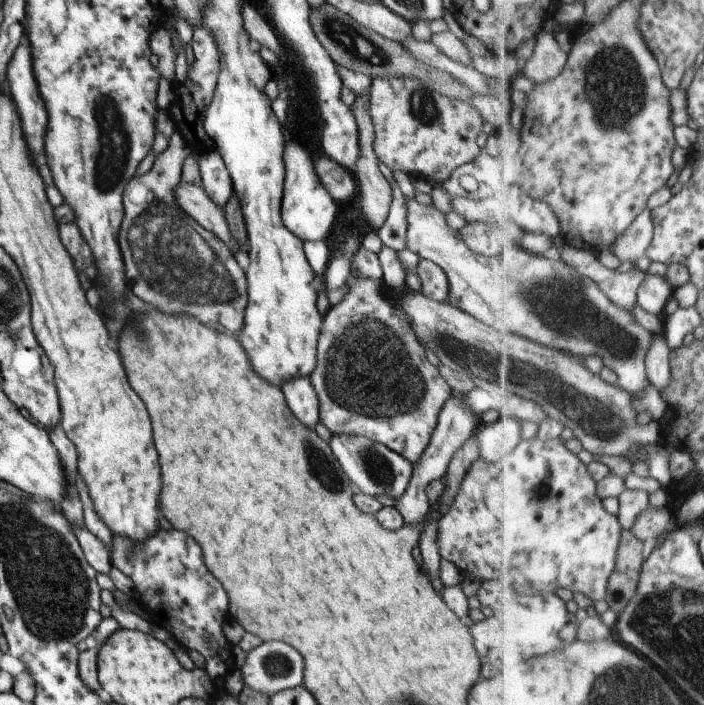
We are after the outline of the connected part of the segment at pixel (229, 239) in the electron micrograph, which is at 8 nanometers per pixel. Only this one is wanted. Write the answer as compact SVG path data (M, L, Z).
M180 180L178 188L174 190L174 198L178 206L192 220L196 220L202 228L214 233L222 242L230 246L235 254L238 252L238 242L230 234L230 228L226 222L225 210L222 210L200 185L200 183L188 183Z

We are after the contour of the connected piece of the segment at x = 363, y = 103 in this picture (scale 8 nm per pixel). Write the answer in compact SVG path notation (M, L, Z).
M358 94L354 100L350 110L356 119L358 125L358 132L360 133L360 156L356 162L356 170L354 172L358 180L358 208L362 218L366 220L366 224L370 226L371 230L378 230L387 219L390 204L392 204L392 196L394 190L392 185L388 182L385 176L379 169L380 160L374 152L374 124L372 116L370 116L370 100L369 94Z

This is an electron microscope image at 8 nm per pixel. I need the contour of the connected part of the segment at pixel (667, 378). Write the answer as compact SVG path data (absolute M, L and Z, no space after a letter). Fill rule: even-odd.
M656 334L652 340L652 350L648 352L648 376L660 393L672 385L672 348L666 334Z

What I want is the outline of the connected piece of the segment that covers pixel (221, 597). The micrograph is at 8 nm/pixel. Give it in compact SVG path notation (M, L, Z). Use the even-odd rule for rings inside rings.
M158 530L158 534L144 542L134 542L132 538L114 536L112 534L112 550L110 552L113 566L121 570L134 581L134 596L149 616L150 622L164 628L172 635L174 640L186 650L196 650L204 656L205 671L215 682L217 678L228 676L232 667L232 644L224 636L223 627L229 615L228 596L222 584L210 574L204 564L200 546L180 530Z

